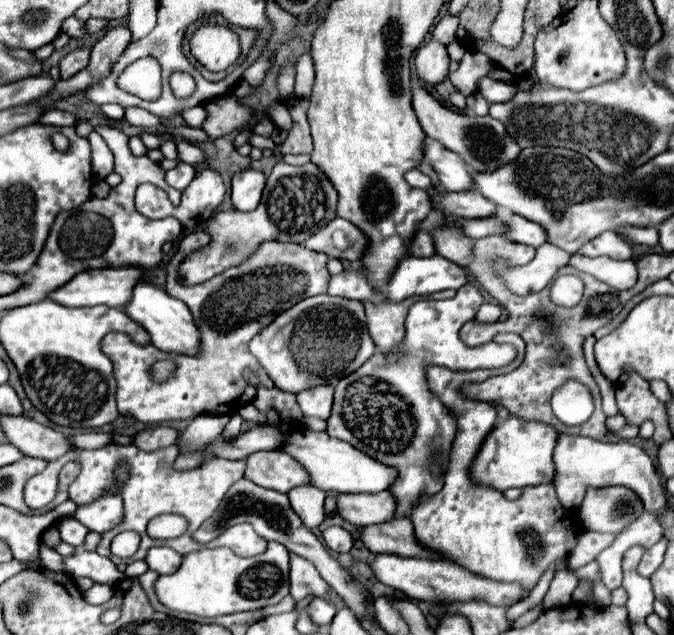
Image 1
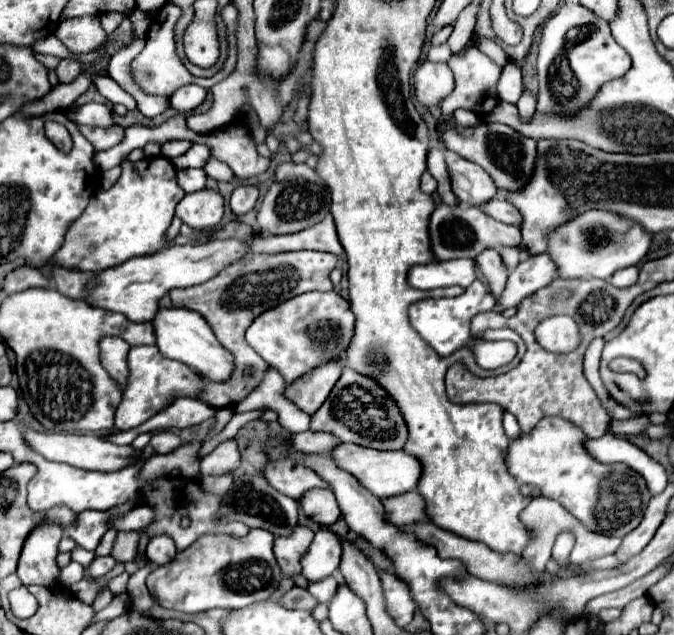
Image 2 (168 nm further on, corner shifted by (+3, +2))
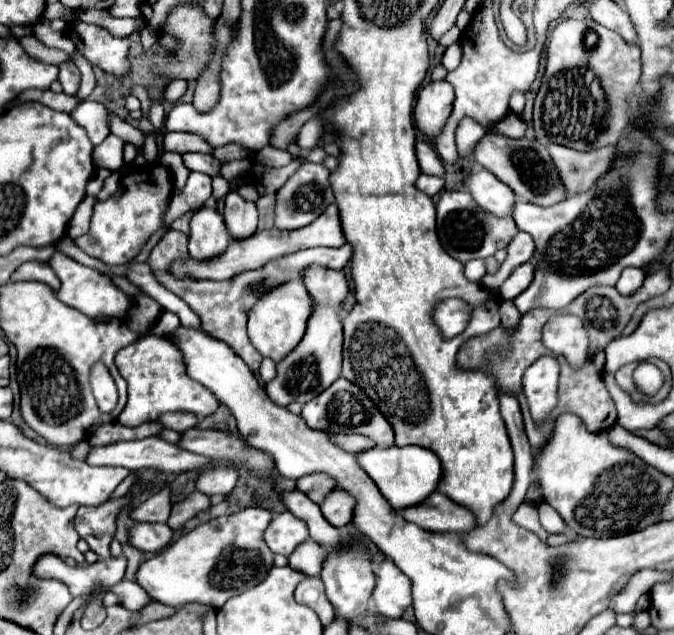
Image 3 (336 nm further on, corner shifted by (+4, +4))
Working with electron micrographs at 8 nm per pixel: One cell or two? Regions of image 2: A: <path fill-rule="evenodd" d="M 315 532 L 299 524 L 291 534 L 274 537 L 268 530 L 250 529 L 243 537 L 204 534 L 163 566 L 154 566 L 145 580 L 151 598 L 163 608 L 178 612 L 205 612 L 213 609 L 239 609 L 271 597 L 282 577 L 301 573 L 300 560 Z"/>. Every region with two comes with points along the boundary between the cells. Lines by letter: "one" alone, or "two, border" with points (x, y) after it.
A: two, border (275, 537), (272, 542), (273, 556), (284, 575)

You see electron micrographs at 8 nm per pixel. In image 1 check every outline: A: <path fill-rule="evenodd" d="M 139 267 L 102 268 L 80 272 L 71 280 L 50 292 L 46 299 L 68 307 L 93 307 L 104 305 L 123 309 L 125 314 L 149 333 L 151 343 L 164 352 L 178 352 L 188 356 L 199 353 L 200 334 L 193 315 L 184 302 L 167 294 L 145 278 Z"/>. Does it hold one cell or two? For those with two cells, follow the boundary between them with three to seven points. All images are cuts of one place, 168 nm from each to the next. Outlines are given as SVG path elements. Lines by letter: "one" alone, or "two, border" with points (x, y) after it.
A: two, border (144, 277), (132, 287), (130, 297), (121, 308)

